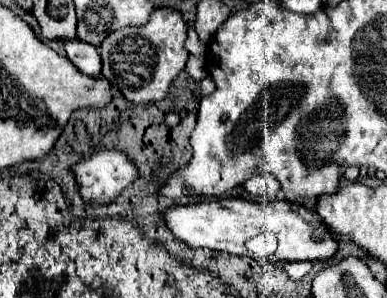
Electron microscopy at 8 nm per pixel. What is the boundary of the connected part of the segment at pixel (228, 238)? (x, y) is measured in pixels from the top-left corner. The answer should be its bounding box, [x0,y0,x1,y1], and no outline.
[163,199,339,263]

